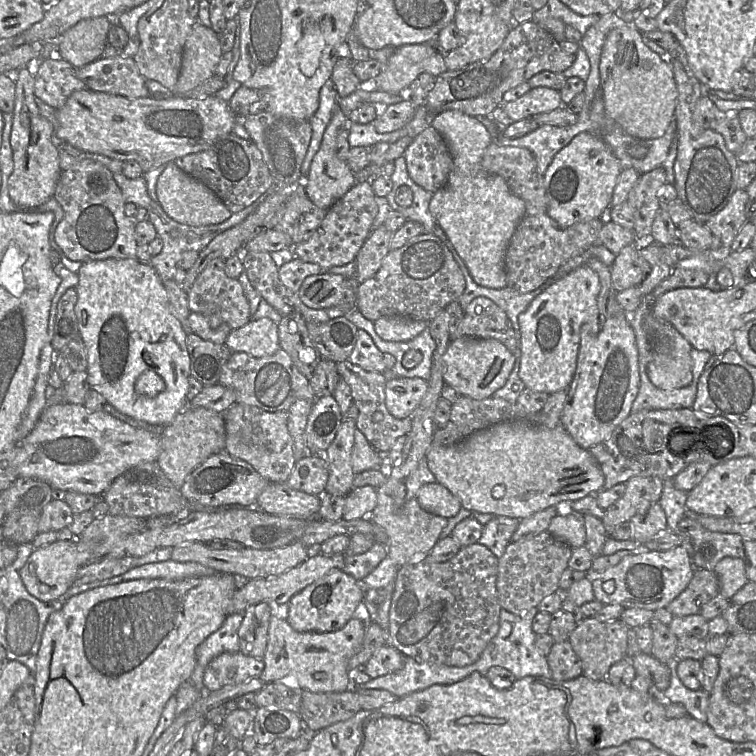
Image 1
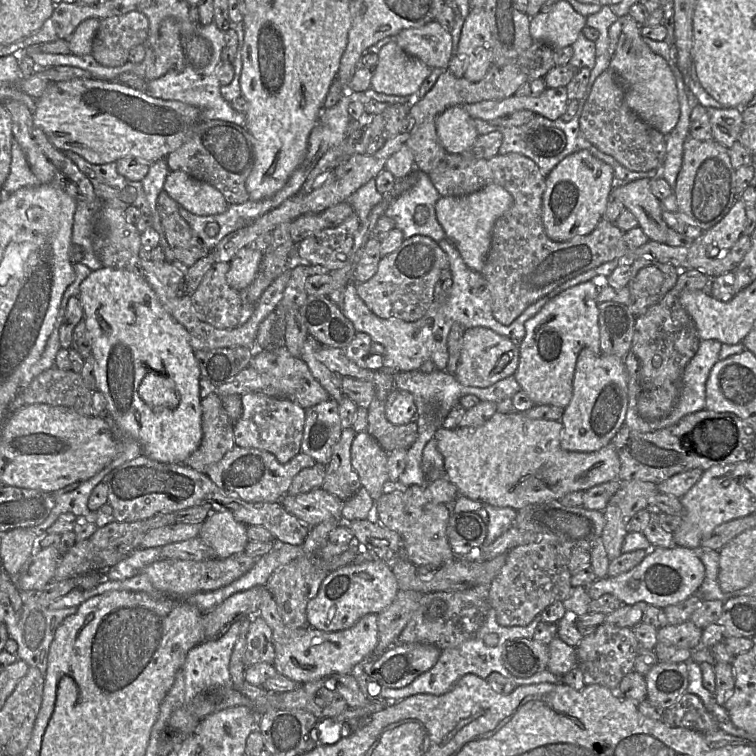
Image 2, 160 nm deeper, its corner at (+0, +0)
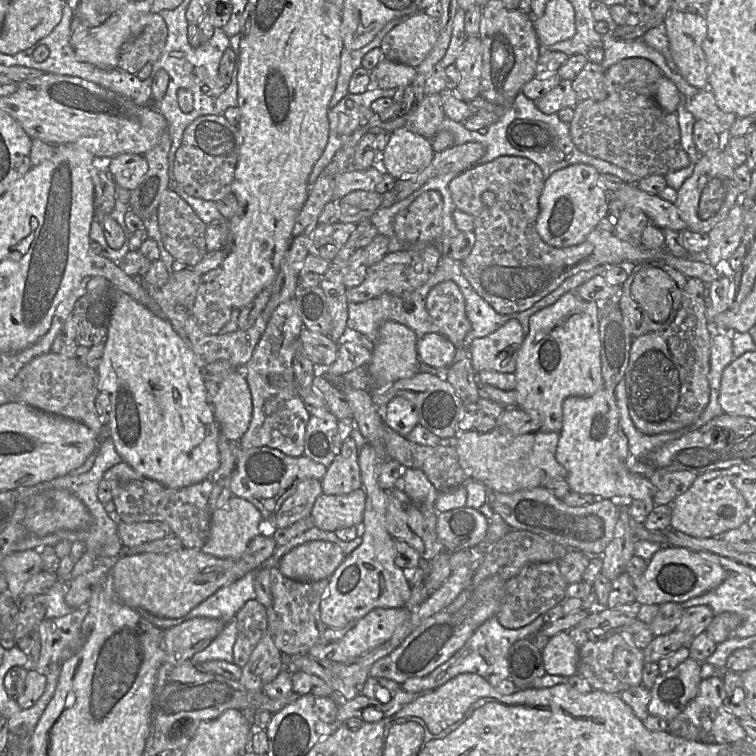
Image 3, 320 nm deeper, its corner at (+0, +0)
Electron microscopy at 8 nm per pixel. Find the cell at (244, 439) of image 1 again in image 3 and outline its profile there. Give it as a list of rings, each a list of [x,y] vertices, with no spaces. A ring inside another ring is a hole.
[[[295,299],[281,303],[270,316],[250,360],[237,367],[245,375],[252,397],[251,420],[238,442],[241,448],[267,446],[292,457],[304,455],[304,435],[311,414],[298,394],[293,371],[294,353],[302,328]],[[270,375],[280,378],[271,382]]]

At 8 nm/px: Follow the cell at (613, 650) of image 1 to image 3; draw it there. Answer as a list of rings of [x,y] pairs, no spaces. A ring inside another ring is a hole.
[[[615,631],[609,638],[592,642],[586,641],[579,647],[578,674],[586,679],[594,690],[620,694],[631,687],[642,685],[643,651],[626,634]]]

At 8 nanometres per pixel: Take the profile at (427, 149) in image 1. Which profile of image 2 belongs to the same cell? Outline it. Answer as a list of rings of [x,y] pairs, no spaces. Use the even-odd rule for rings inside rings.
[[[436,118],[426,120],[406,144],[414,155],[415,168],[429,176],[441,196],[464,196],[489,184],[500,185],[512,195],[512,207],[495,222],[491,246],[481,271],[492,297],[493,316],[503,325],[511,324],[527,307],[566,281],[615,259],[632,265],[632,261],[638,257],[654,258],[661,263],[671,264],[679,272],[698,270],[709,278],[733,271],[736,266],[730,252],[711,256],[701,243],[701,236],[689,246],[673,247],[649,240],[631,250],[623,238],[624,232],[605,218],[587,235],[556,242],[547,236],[542,221],[546,177],[528,157],[518,153],[497,154],[490,159],[472,161],[463,168],[449,167],[446,163],[448,152],[438,139]]]

